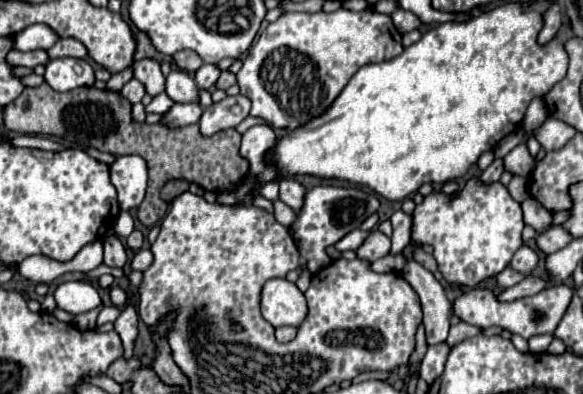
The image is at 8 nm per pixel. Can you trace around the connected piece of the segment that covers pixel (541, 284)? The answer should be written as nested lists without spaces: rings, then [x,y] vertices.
[[[528,275],[528,277],[526,277],[524,281],[520,281],[518,285],[508,287],[504,293],[500,293],[498,299],[500,299],[500,301],[514,301],[514,299],[520,299],[520,297],[536,295],[536,293],[540,293],[542,289],[546,289],[546,281],[540,279],[540,277]]]

